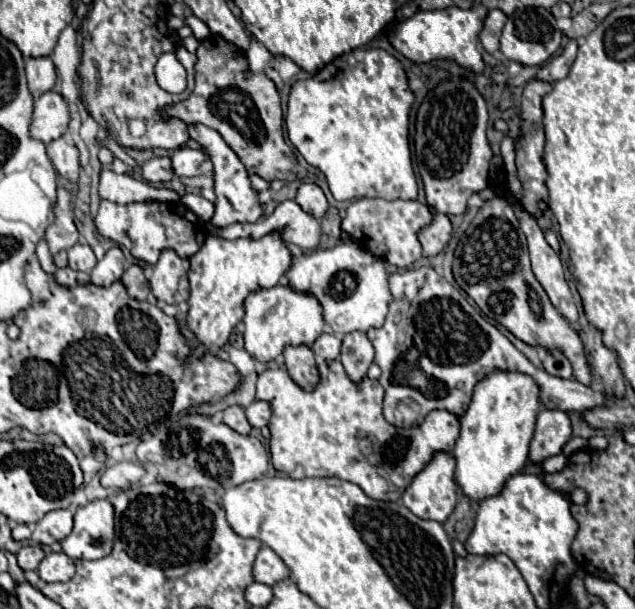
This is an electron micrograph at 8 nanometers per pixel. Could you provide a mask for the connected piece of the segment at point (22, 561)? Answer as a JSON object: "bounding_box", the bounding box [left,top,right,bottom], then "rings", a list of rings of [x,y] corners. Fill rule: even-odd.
{"bounding_box":[17,544,45,570],"rings":[[[33,544],[33,546],[23,546],[19,552],[17,552],[17,560],[19,560],[19,566],[23,570],[37,570],[37,566],[41,564],[41,560],[45,558],[45,552],[41,550],[41,546]]]}

